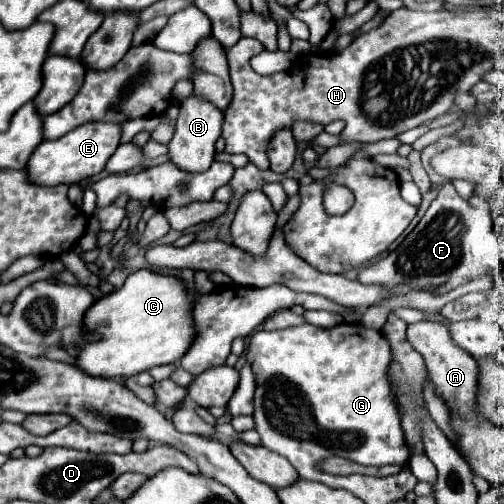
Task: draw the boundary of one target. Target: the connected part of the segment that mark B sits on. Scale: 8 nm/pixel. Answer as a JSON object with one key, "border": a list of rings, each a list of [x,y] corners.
{"border":[[[192,94],[180,102],[180,114],[176,118],[176,132],[174,138],[168,144],[168,154],[170,160],[180,166],[182,170],[188,172],[204,172],[210,168],[214,160],[214,144],[222,134],[222,124],[224,124],[224,112],[214,106],[212,102],[204,102],[204,98]]]}

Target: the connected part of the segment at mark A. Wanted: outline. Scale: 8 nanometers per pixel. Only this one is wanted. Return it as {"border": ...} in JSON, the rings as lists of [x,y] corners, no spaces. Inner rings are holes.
{"border":[[[422,320],[422,322],[410,324],[408,342],[412,344],[412,348],[416,352],[422,354],[430,380],[434,382],[436,394],[440,394],[446,402],[456,404],[460,408],[460,412],[474,414],[472,404],[474,404],[474,396],[478,390],[478,362],[468,352],[464,352],[460,346],[456,346],[456,342],[450,336],[448,326],[438,320]],[[450,398],[454,398],[454,400],[450,400]]]}

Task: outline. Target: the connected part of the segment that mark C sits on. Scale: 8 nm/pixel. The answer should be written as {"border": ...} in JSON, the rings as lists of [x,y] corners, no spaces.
{"border":[[[150,270],[132,272],[126,278],[122,288],[114,290],[108,296],[102,296],[86,310],[84,320],[82,320],[82,328],[90,334],[96,334],[98,340],[86,342],[84,346],[80,346],[80,352],[74,360],[74,366],[80,368],[82,372],[86,372],[88,376],[126,380],[126,378],[132,378],[140,372],[154,368],[154,366],[178,362],[194,338],[194,322],[192,322],[192,314],[190,314],[192,302],[194,302],[194,298],[186,292],[184,282],[180,278],[154,274]]]}

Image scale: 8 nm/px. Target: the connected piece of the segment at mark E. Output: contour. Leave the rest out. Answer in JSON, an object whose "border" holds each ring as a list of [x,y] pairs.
{"border":[[[114,122],[82,124],[58,140],[46,140],[40,144],[28,160],[28,178],[34,184],[44,184],[44,186],[76,184],[84,178],[90,178],[104,170],[106,162],[120,146],[120,138],[122,138],[122,124]]]}

